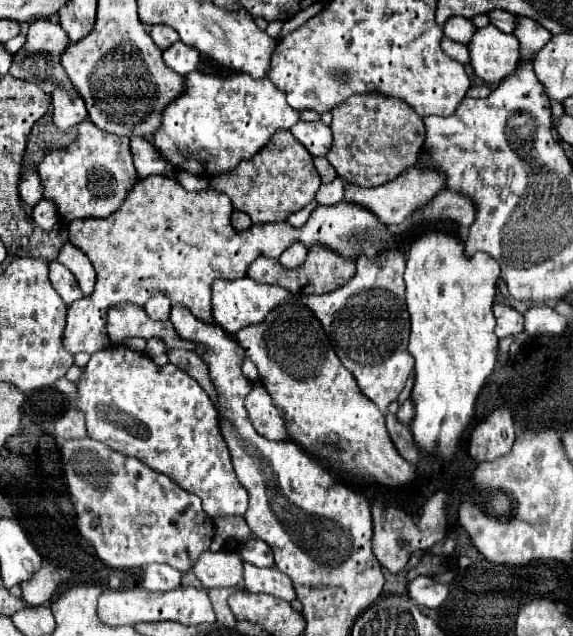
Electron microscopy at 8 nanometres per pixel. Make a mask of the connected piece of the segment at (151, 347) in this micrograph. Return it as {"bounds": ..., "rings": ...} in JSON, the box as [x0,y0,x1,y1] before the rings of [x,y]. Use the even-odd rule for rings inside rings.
{"bounds":[145,339,167,357],"rings":[[[147,339],[147,347],[145,347],[145,353],[149,357],[157,357],[161,353],[167,353],[167,347],[161,339]]]}

